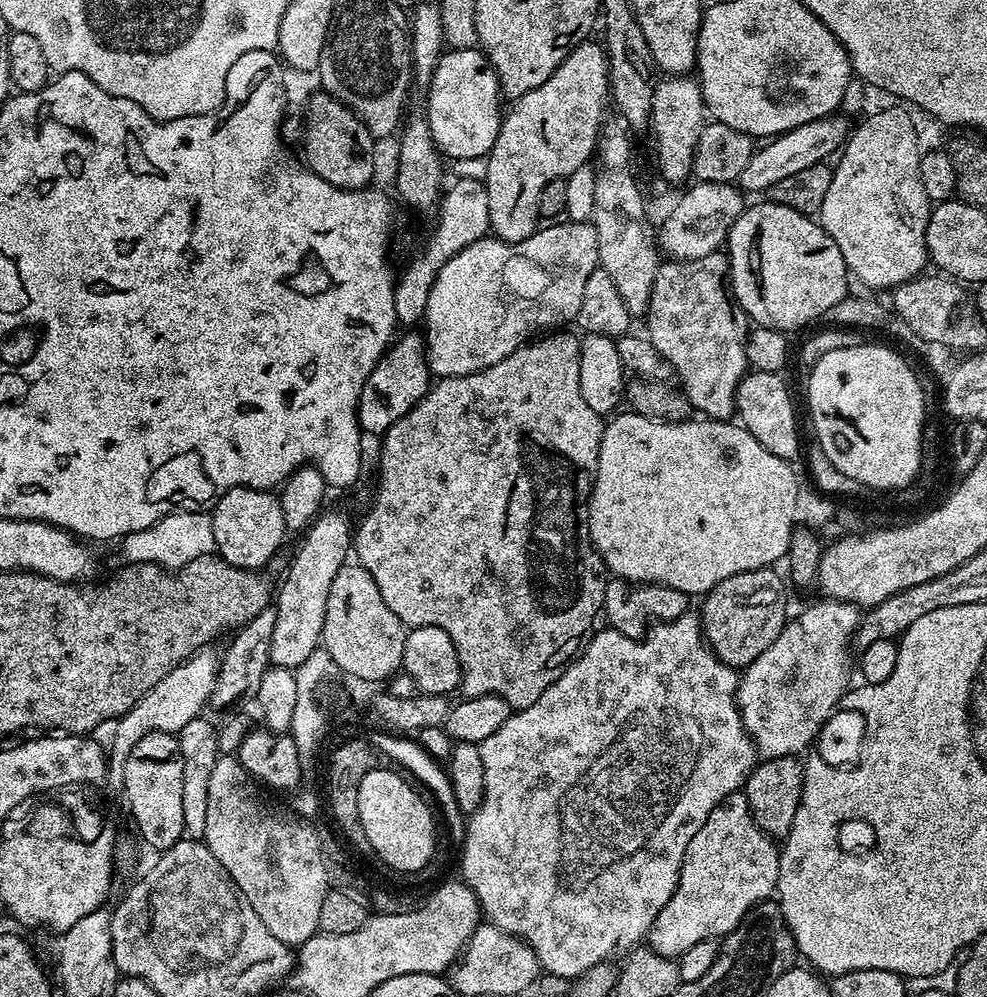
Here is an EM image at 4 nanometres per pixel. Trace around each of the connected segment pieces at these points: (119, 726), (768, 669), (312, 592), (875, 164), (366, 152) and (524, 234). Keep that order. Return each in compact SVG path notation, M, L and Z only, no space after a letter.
M201 649L186 663L180 664L170 674L156 683L132 707L126 715L115 723L111 746L108 746L109 763L113 769L123 769L134 746L150 732L171 732L178 734L188 722L197 719L203 712L202 708L211 701L213 690L219 680L220 658L212 652L213 649Z
M823 599L820 608L808 608L798 618L789 621L781 630L777 639L770 646L766 646L766 650L762 650L762 654L758 654L758 658L754 658L754 662L750 662L747 668L739 673L738 683L736 686L736 707L740 710L740 717L744 723L744 728L748 735L751 736L753 744L756 745L756 751L763 759L769 760L774 757L801 755L807 747L818 737L823 724L829 719L830 715L839 707L840 697L836 696L836 605L835 600Z
M321 511L316 521L303 533L304 541L284 576L284 585L278 588L274 596L276 621L274 622L274 638L270 638L270 661L277 668L297 669L316 650L321 647L326 622L326 602L330 599L330 586L334 582L334 574L343 564L349 563L350 553L354 548L354 524L348 521L344 512Z
M896 106L900 108L884 108L881 112L876 112L873 116L868 116L860 125L851 129L850 135L839 153L840 161L834 164L832 168L832 181L830 182L830 190L826 190L826 202L822 202L818 213L818 223L826 230L826 234L830 234L830 238L834 238L834 242L838 242L838 250L842 250L842 258L846 262L849 273L853 277L856 276L868 288L888 288L894 290L900 284L906 283L908 280L915 280L917 276L925 271L924 263L929 263L928 246L926 244L926 228L928 226L928 213L930 211L930 201L926 190L922 190L922 178L920 177L920 158L922 155L922 147L920 148L920 140L916 137L916 124L912 121L912 116L907 107Z
M323 90L316 93L308 100L308 129L304 132L304 160L303 163L318 178L326 178L330 186L338 186L346 190L367 188L373 183L372 175L376 172L376 145L378 140L372 136L371 130L364 125L354 110L343 104L337 97L329 96Z
M585 42L579 44L571 54L534 90L522 94L511 101L512 109L503 113L500 121L500 133L494 146L487 154L488 169L483 184L489 199L489 222L491 235L506 244L517 244L530 238L541 227L542 217L538 198L546 182L567 178L579 167L587 165L593 159L596 142L600 138L605 123L604 103L610 100L608 87L608 54L603 43Z

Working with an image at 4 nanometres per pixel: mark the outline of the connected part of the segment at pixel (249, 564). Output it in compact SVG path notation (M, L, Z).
M232 488L225 496L220 497L211 509L210 515L214 522L214 542L216 543L216 552L220 559L230 562L232 566L239 568L250 568L253 570L263 569L263 564L268 564L276 556L276 551L284 544L284 536L286 537L286 529L284 527L284 519L282 518L282 506L280 505L279 495L273 494L271 491L262 488Z

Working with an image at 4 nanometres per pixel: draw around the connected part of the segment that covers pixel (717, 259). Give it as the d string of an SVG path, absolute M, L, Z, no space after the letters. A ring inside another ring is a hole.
M717 250L706 258L661 263L656 269L647 320L646 336L669 364L675 379L681 380L693 409L710 420L728 420L736 412L736 391L750 368L750 321L730 291L727 255Z

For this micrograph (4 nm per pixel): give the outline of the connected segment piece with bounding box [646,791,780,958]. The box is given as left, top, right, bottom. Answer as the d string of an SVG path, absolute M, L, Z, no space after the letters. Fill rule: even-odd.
M743 791L731 792L721 804L710 810L710 818L702 822L702 830L698 830L690 846L686 846L678 886L670 902L662 906L658 918L654 918L652 928L646 937L647 947L663 956L679 958L697 942L727 936L740 926L757 904L765 903L775 893L779 873L780 848L777 841L771 836L765 836L762 829L756 825Z

